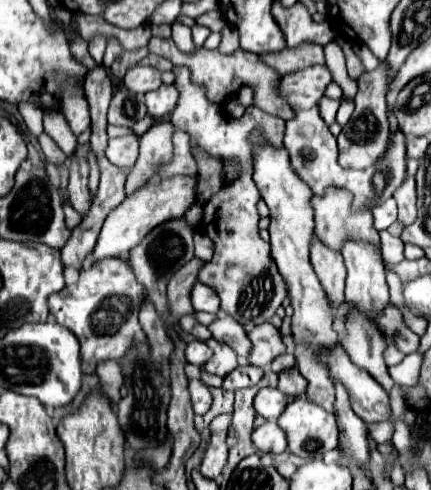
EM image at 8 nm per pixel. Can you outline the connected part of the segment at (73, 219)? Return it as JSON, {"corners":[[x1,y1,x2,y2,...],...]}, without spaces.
{"corners":[[64,201,64,215,66,215,66,223,68,223,68,227,70,229,74,229,74,227,78,227,80,223,82,223,82,215,80,213,76,213,74,209,72,209,72,205,70,205,70,201]]}

